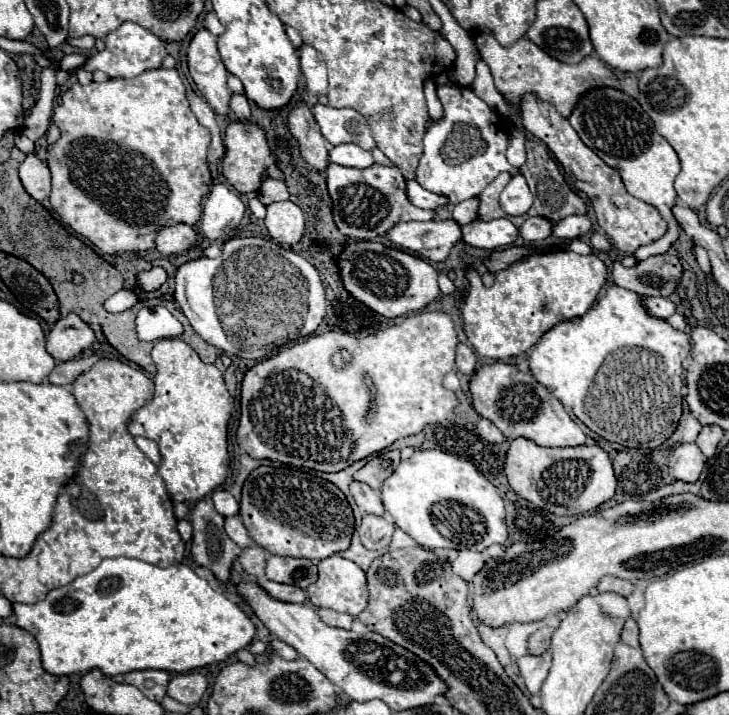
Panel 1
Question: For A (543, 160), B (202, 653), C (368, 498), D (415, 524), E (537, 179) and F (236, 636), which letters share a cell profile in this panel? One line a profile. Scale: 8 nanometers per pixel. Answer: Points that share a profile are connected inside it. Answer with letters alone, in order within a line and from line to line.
A E
B F
C
D

